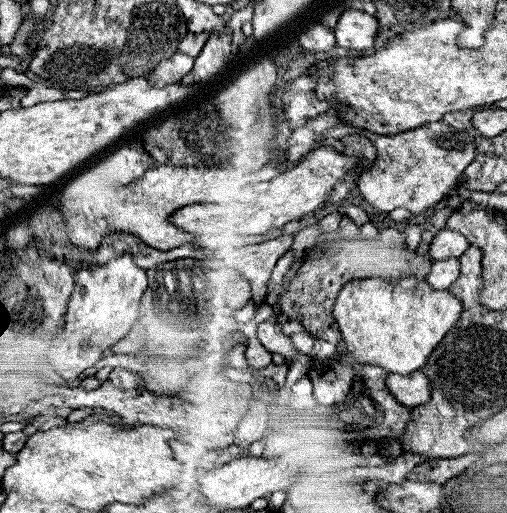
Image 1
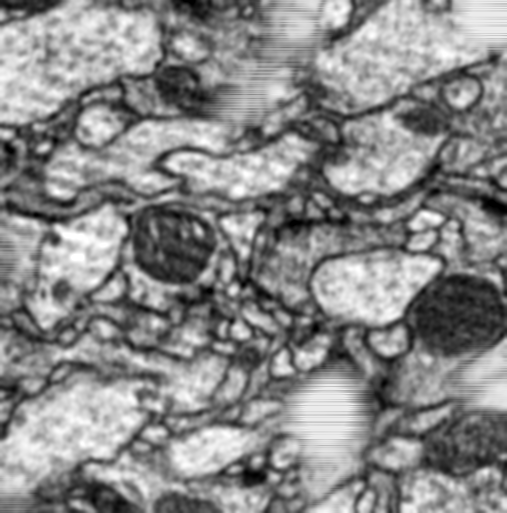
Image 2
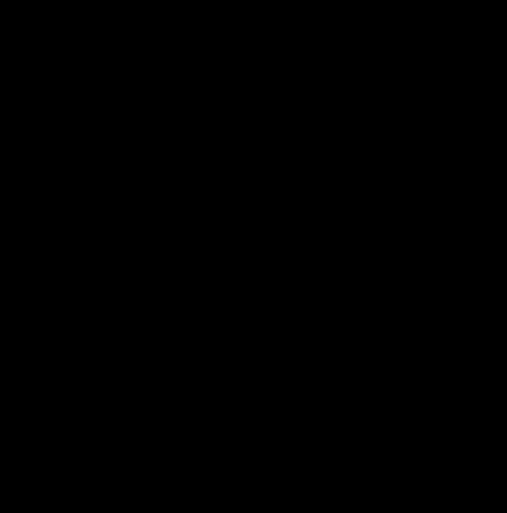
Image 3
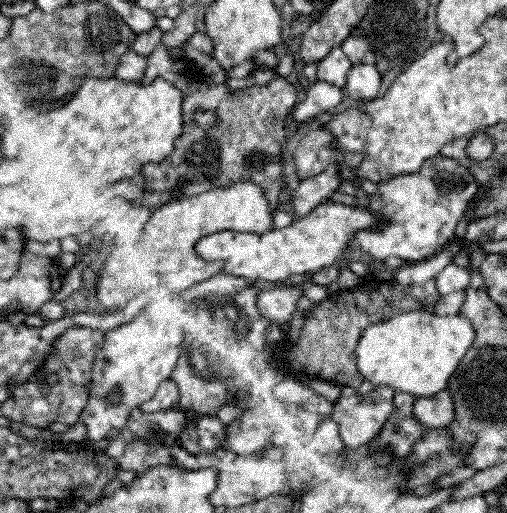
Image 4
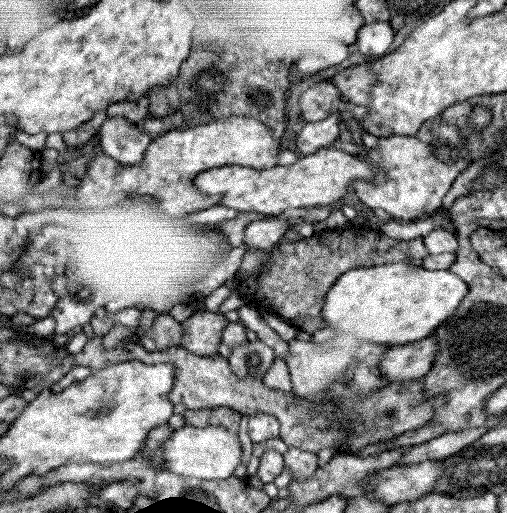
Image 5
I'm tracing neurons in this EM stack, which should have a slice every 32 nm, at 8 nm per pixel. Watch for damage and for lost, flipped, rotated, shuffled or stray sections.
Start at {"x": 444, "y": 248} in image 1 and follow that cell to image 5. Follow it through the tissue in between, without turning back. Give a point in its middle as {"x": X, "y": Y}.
{"x": 443, "y": 241}

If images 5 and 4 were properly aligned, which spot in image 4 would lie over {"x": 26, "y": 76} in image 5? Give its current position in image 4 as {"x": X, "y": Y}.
{"x": 27, "y": 184}

